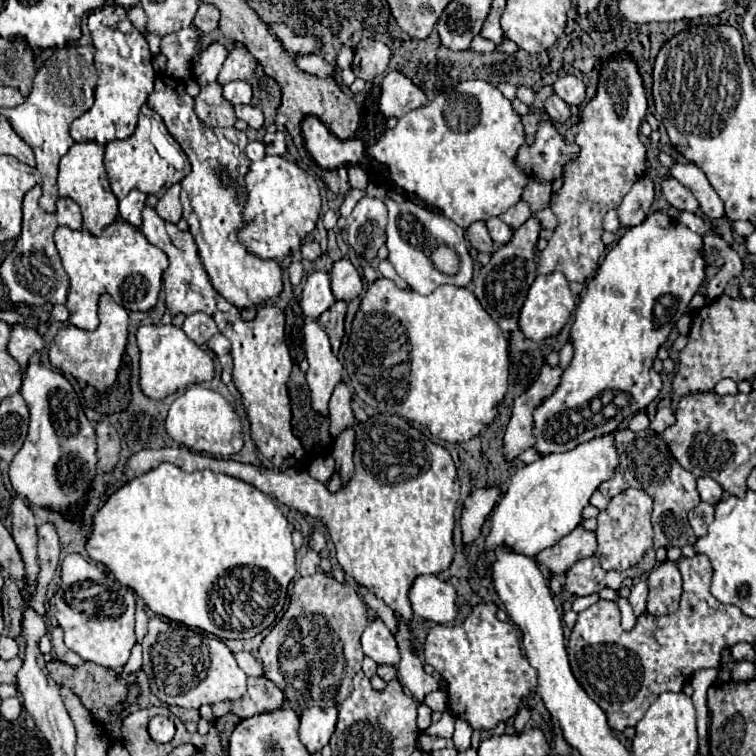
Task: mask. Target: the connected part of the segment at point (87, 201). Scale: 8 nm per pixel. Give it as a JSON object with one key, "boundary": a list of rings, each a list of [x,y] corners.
{"boundary":[[[76,142],[62,158],[58,166],[58,194],[72,198],[80,204],[84,216],[84,228],[94,236],[100,236],[102,228],[118,218],[118,200],[110,190],[110,182],[104,170],[104,148],[96,142]]]}

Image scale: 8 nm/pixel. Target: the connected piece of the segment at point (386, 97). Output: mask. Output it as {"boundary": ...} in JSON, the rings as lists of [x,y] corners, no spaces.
{"boundary":[[[388,72],[382,82],[382,96],[380,96],[380,112],[386,118],[402,118],[406,112],[428,104],[426,94],[404,74]]]}

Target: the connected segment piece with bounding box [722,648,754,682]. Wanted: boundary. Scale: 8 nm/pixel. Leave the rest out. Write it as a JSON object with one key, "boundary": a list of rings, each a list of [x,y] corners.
{"boundary":[[[724,648],[724,652],[722,652],[722,668],[728,670],[730,678],[738,680],[738,682],[754,678],[754,664],[746,662],[746,660],[732,660],[730,648]]]}

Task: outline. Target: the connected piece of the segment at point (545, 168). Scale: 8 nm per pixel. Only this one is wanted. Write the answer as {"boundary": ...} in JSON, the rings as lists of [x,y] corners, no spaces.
{"boundary":[[[540,120],[532,144],[522,144],[516,154],[526,176],[536,176],[540,182],[554,182],[564,176],[564,166],[580,154],[576,144],[568,144],[550,120]]]}

